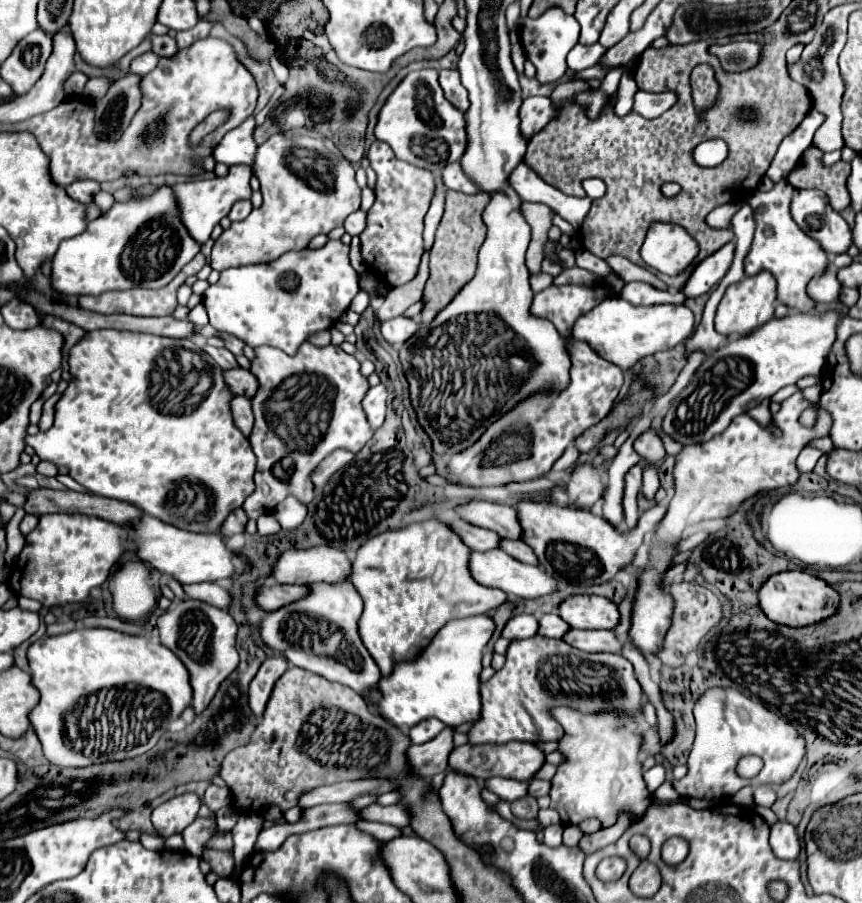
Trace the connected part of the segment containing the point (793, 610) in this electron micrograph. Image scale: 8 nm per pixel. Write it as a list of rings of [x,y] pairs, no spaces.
[[[780,571],[774,573],[768,581],[764,581],[762,589],[758,589],[758,603],[762,605],[762,613],[770,617],[770,621],[788,625],[788,627],[802,627],[818,623],[836,613],[838,607],[838,593],[820,577],[814,577],[806,571]]]

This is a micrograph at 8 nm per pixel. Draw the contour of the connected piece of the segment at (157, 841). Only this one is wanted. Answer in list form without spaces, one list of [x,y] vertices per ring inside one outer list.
[[[142,833],[140,835],[140,843],[146,847],[146,849],[164,849],[164,839],[160,835],[148,835],[148,833]]]

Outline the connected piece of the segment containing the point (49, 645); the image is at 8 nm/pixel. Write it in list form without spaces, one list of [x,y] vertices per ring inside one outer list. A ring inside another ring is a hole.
[[[74,629],[70,633],[48,637],[34,641],[28,647],[28,663],[32,673],[32,685],[40,693],[38,705],[28,713],[28,721],[34,727],[44,757],[60,767],[88,767],[98,763],[98,757],[86,757],[84,753],[74,753],[70,745],[64,743],[62,733],[62,717],[70,713],[70,705],[74,701],[96,693],[98,689],[110,689],[110,687],[122,687],[122,685],[142,685],[150,689],[146,697],[140,697],[140,705],[134,691],[134,703],[132,713],[136,711],[136,719],[130,721],[130,727],[138,729],[150,729],[150,749],[158,743],[160,735],[164,733],[164,727],[180,717],[180,713],[190,705],[192,701],[192,687],[190,687],[190,675],[182,661],[164,645],[150,643],[146,637],[138,635],[124,635],[112,629]]]

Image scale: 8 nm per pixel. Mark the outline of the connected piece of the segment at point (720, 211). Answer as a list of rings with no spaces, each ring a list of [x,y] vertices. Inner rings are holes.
[[[726,203],[726,205],[720,205],[716,209],[712,209],[706,217],[706,223],[712,227],[712,229],[726,229],[730,225],[730,219],[732,215],[740,209],[738,203]]]

